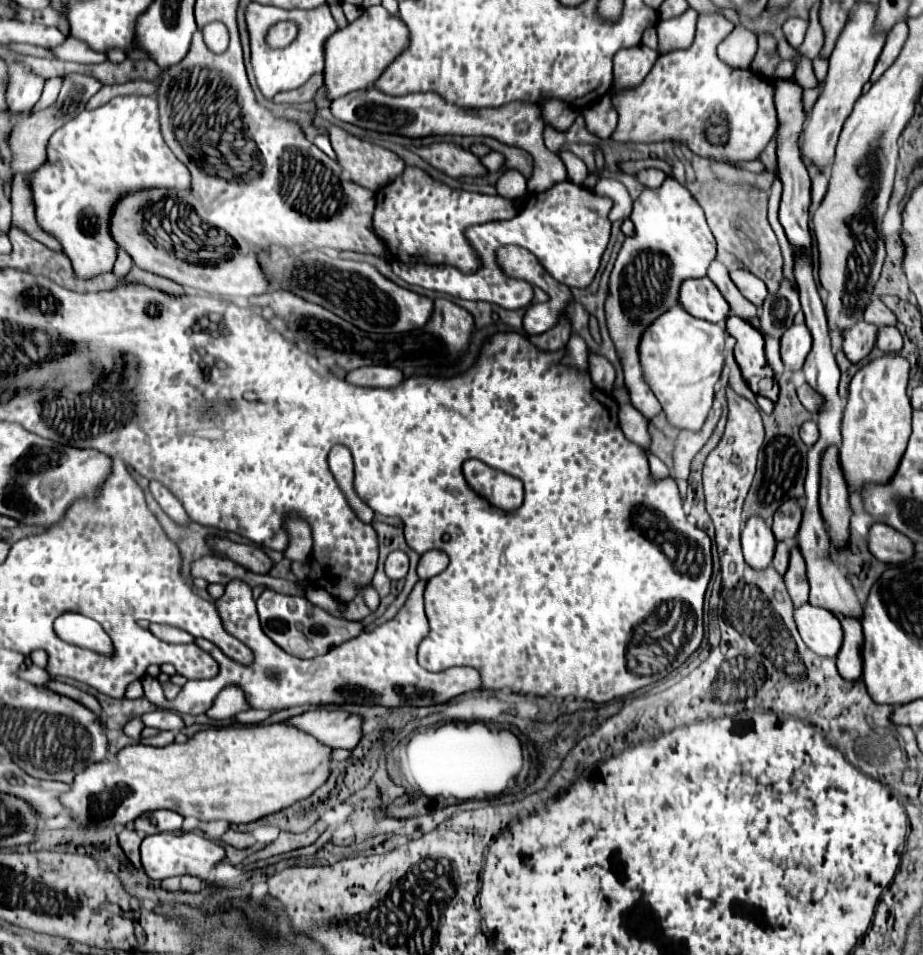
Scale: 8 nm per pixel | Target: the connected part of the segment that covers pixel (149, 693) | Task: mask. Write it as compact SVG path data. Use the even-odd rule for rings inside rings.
M148 674L141 679L141 683L144 690L144 696L156 706L156 708L168 708L168 700L164 698L164 692L162 692L162 686L158 682L157 678L154 678Z

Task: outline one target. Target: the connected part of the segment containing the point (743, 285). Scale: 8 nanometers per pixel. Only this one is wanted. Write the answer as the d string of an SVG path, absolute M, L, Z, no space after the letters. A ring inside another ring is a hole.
M744 270L730 272L730 278L734 280L734 284L738 286L738 290L742 292L744 298L748 298L758 308L760 308L760 304L764 304L766 296L768 296L768 288L766 288L766 284L760 278L756 278L754 274L744 272Z

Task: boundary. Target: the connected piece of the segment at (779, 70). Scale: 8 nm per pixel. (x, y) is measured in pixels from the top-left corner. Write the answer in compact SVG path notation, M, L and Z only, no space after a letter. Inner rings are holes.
M782 60L776 68L774 68L774 80L790 80L794 78L794 70L796 70L796 62L794 60Z

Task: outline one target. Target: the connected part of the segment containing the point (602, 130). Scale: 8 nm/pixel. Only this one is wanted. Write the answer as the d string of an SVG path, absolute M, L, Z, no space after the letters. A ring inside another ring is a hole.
M602 98L600 102L596 102L594 106L586 108L584 112L584 120L586 120L586 128L596 134L596 136L612 136L616 130L616 122L618 122L618 114L610 104L610 98Z

